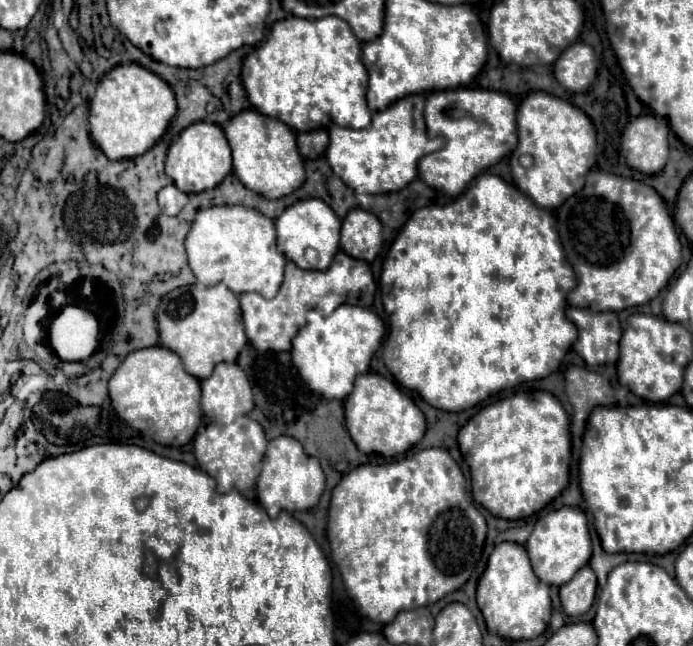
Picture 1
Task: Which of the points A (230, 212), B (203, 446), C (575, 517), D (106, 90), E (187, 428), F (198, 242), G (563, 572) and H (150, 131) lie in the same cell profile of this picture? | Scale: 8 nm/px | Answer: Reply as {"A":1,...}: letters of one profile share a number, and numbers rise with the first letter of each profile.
{"A":1,"B":2,"C":3,"D":4,"E":5,"F":1,"G":3,"H":4}

